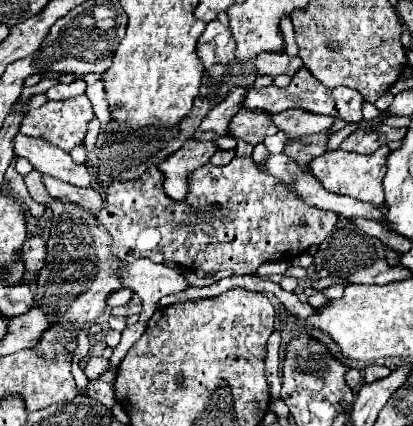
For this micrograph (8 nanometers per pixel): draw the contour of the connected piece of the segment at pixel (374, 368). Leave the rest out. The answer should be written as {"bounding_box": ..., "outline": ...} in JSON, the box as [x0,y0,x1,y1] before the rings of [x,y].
{"bounding_box":[363,364,391,382],"outline":[[[369,364],[363,370],[363,374],[365,374],[365,382],[375,382],[375,380],[381,380],[381,378],[389,376],[391,370],[387,366],[383,366],[383,364]]]}

